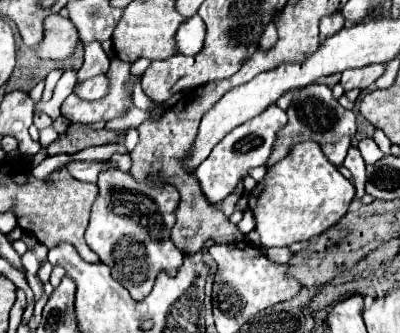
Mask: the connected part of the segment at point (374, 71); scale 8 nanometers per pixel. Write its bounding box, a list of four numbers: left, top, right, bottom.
[340,65,384,91]

